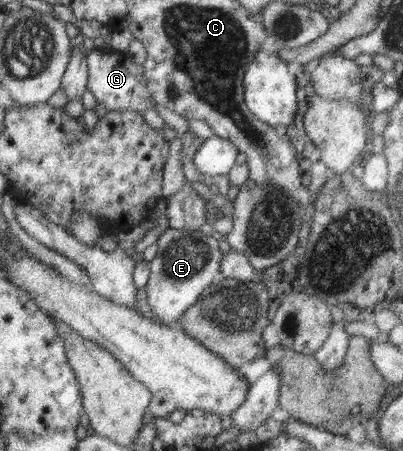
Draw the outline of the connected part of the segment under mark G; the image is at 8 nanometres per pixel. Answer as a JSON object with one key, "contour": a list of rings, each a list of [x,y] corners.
{"contour":[[[93,48],[88,61],[88,84],[87,88],[99,103],[103,103],[108,111],[136,111],[143,115],[147,109],[155,109],[158,106],[153,101],[146,86],[146,79],[143,73],[144,67],[136,64],[127,51],[114,51]]]}

